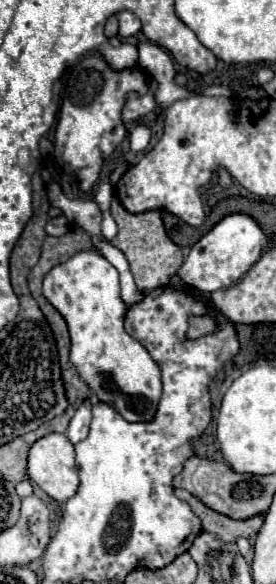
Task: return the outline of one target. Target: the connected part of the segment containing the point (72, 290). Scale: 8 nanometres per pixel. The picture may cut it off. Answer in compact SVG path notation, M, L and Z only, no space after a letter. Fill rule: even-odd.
M85 249L69 257L63 265L53 267L43 279L43 295L45 299L63 315L69 327L71 351L69 361L75 365L79 377L87 383L87 387L99 397L99 401L111 401L115 409L127 421L149 421L155 415L159 397L161 397L161 373L157 363L149 357L145 347L133 339L123 329L125 303L119 291L119 273L117 269L95 249Z

